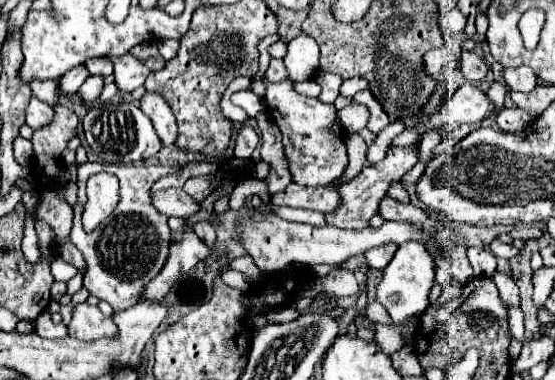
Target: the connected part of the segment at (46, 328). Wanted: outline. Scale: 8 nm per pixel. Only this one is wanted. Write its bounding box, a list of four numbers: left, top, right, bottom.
[35,312,67,340]

